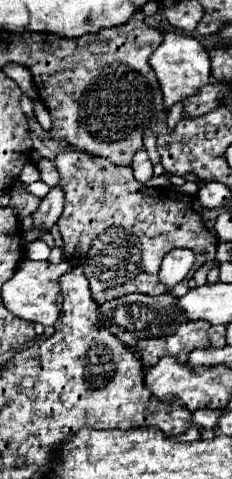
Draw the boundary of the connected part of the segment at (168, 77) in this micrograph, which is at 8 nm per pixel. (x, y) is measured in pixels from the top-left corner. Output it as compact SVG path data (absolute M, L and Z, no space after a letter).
M168 32L164 36L164 42L156 48L156 52L152 52L150 66L156 72L158 84L162 88L166 112L170 112L170 106L174 106L176 102L192 96L194 92L198 92L200 88L204 88L212 80L212 76L210 76L210 56L208 56L206 48L192 34Z

